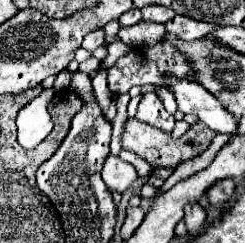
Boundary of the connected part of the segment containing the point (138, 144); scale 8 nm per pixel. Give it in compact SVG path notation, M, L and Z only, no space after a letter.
M127 119L123 135L121 135L121 145L123 149L129 149L137 153L139 157L143 157L153 167L177 167L179 163L203 153L215 135L217 135L215 131L209 131L209 127L205 127L203 123L197 123L197 125L191 125L191 129L183 137L175 139L171 137L171 133L165 133L153 125L141 123L137 119Z

